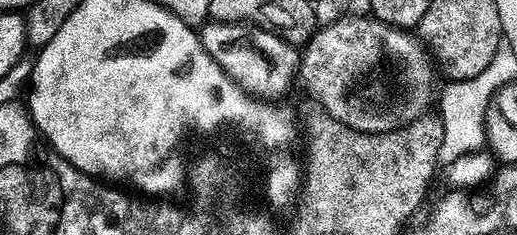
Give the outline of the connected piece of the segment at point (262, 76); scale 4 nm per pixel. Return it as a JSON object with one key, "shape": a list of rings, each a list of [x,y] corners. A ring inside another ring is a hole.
{"shape":[[[208,21],[198,34],[206,53],[243,91],[259,97],[280,97],[298,69],[298,51],[293,44],[253,23],[220,23]]]}

